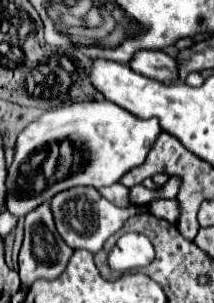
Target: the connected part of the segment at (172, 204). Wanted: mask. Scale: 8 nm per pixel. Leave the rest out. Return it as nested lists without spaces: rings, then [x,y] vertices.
[[[159,199],[159,201],[153,201],[149,205],[149,211],[155,215],[155,217],[165,217],[167,221],[171,221],[173,225],[177,225],[179,221],[179,215],[181,215],[181,209],[179,209],[179,201],[177,199]]]

